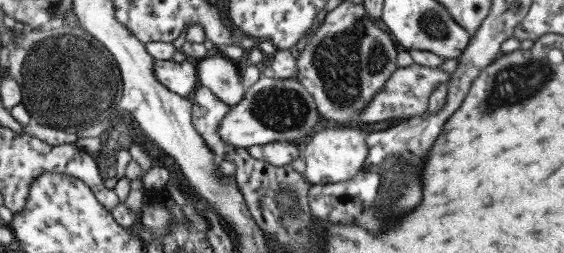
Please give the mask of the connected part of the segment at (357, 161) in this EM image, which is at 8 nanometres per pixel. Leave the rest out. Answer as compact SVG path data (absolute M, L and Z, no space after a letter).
M351 126L317 131L301 151L301 157L306 164L302 175L310 185L327 185L350 180L361 171L367 160L367 137L363 131Z

